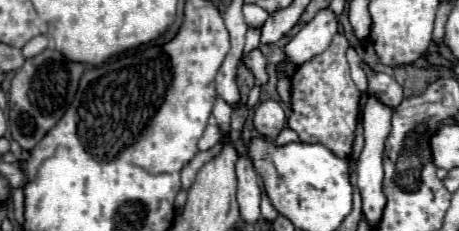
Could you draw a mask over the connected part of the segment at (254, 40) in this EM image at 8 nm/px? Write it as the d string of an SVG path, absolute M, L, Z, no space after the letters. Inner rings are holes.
M258 27L258 29L248 29L248 33L246 33L246 47L244 47L244 53L248 53L248 51L260 47L260 35L262 35L260 31L262 31L260 27Z

